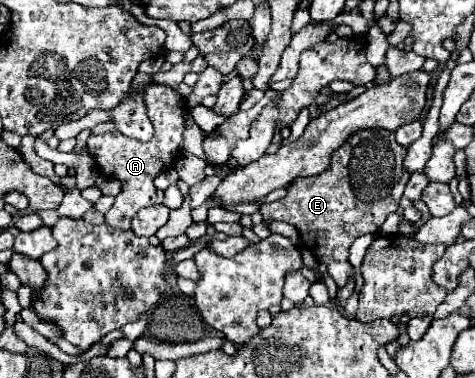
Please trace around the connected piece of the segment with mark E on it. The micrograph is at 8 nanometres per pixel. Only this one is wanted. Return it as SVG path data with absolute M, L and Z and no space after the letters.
M385 129L359 131L333 153L325 173L299 177L289 185L287 197L275 203L263 203L259 207L263 221L291 223L319 265L325 265L337 287L343 287L357 275L349 263L351 243L365 233L377 233L387 215L399 209L403 189L409 181L409 175L401 167L403 157L405 147L395 141L395 133Z

